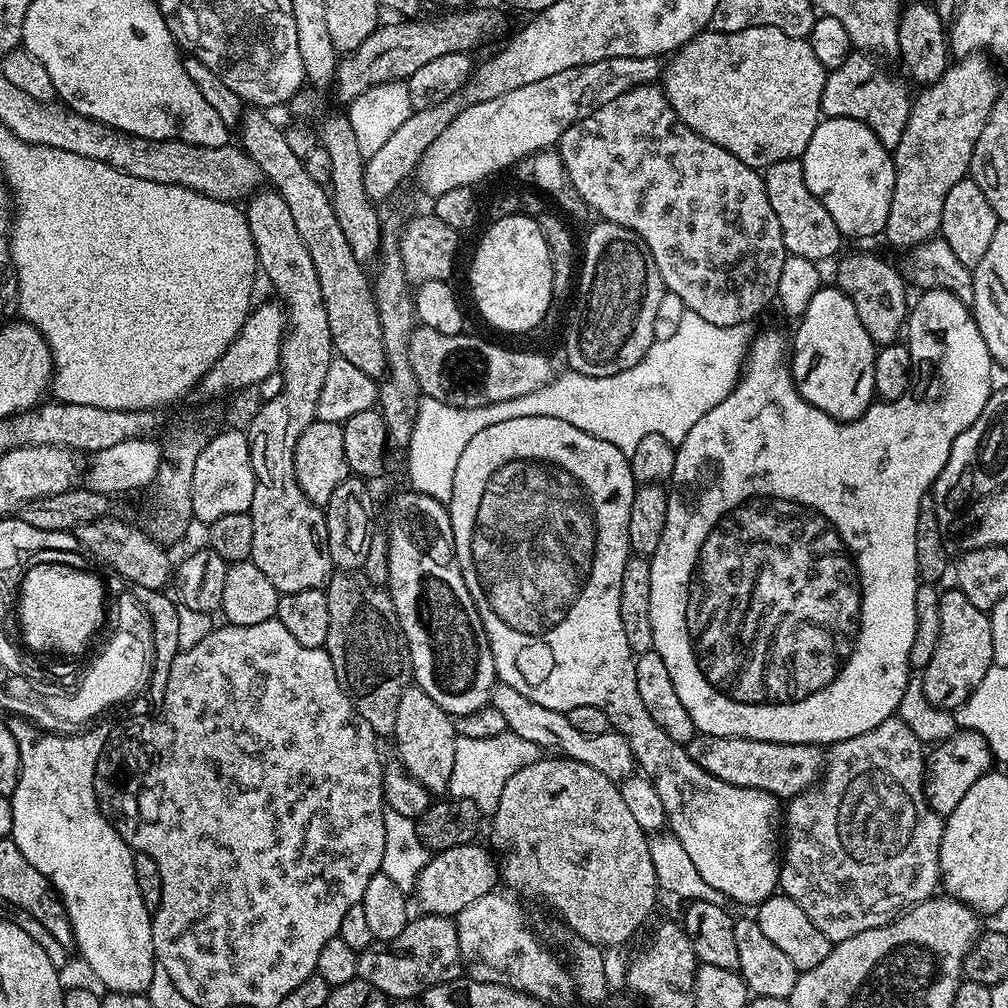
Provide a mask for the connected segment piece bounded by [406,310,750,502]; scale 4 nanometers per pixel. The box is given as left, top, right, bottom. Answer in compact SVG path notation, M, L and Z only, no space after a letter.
M686 310L675 334L652 343L647 354L622 374L587 376L564 370L533 393L473 408L459 408L424 396L406 449L411 491L447 502L466 442L486 426L510 422L510 418L562 418L562 422L570 422L570 426L578 426L578 430L586 430L586 434L602 438L626 454L632 453L648 434L662 434L666 441L678 446L694 430L694 422L710 414L735 390L750 347L748 330L744 326L714 326Z

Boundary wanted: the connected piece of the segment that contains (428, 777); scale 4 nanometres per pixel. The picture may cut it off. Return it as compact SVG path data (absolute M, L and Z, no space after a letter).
M409 686L398 702L392 736L396 740L396 752L400 755L397 756L399 763L404 765L404 769L422 782L430 794L447 793L450 770L454 768L454 746L458 739L453 717L444 712L442 706L430 698L430 694Z

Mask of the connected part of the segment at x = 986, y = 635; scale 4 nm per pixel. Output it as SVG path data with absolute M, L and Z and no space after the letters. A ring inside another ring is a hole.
M949 588L949 592L940 592L942 630L938 634L934 658L930 658L922 670L922 683L930 706L955 710L966 703L982 678L986 677L986 672L993 665L994 645L990 639L988 613L973 606L970 598L966 598L966 594L962 594L959 588Z

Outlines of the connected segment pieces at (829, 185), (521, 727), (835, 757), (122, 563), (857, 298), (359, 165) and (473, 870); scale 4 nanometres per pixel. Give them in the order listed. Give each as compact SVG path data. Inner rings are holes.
M824 118L814 130L810 142L806 146L803 157L806 186L810 186L810 194L826 206L830 218L834 218L834 226L838 226L841 237L857 236L864 240L867 236L879 237L886 226L886 218L890 214L890 198L894 198L894 178L896 162L893 153L878 142L878 138L862 122L850 118Z
M499 682L492 687L492 699L490 706L502 713L506 718L508 731L518 734L518 738L526 738L526 742L534 742L542 750L559 754L561 757L578 762L586 762L586 766L594 766L606 778L614 781L622 781L633 775L634 757L630 750L630 742L621 732L609 730L606 734L582 734L570 726L567 715L558 710L550 710L550 706L538 706L538 702L530 702L526 694L518 694L514 686L506 686Z
M898 718L884 720L874 730L866 730L866 734L858 734L854 738L840 740L827 749L824 770L813 787L802 794L793 796L787 801L786 811L782 816L782 863L780 865L779 887L783 895L789 896L806 913L806 918L826 934L833 945L841 944L846 938L854 938L854 934L874 930L878 926L886 926L902 912L907 912L914 905L929 899L937 891L940 884L940 843L944 833L944 820L928 805L924 797L924 766L926 752L918 737Z
M109 514L100 520L82 524L78 529L78 544L89 548L104 564L109 564L118 575L130 583L136 584L137 589L163 589L164 583L174 576L174 560L168 557L169 549L159 544L148 535L143 527L131 528L124 520L115 520L115 515Z
M852 252L849 256L843 256L839 257L840 265L836 268L835 287L845 292L850 302L854 302L854 310L858 310L858 319L862 322L862 326L866 326L866 334L870 334L873 344L883 346L897 343L899 336L896 335L899 332L901 335L910 311L910 296L908 300L907 292L909 289L906 287L905 277L897 269L896 273L882 257L875 256L872 252Z
M345 113L334 114L328 117L318 129L319 145L327 151L330 157L330 163L333 167L331 171L330 195L332 197L332 205L334 206L335 218L338 219L338 224L342 227L343 234L349 242L351 249L360 263L368 264L379 255L381 234L383 232L383 223L381 216L375 208L375 203L370 200L365 190L364 180L364 157L361 154L358 140L354 135L353 127L350 126L349 118Z
M473 842L454 846L450 850L435 853L421 870L419 880L414 889L414 900L420 903L419 911L433 916L447 916L454 918L470 902L482 898L493 891L498 884L498 864L484 848L479 848L479 843Z

